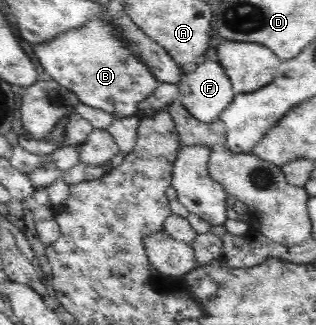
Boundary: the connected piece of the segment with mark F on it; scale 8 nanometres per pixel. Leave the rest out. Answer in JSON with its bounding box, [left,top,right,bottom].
[177,60,235,123]

